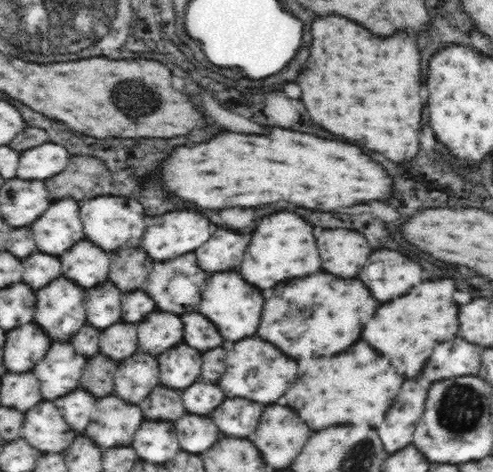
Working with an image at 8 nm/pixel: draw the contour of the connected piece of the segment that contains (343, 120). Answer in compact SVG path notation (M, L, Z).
M318 17L312 23L312 49L308 59L308 69L298 77L298 85L302 89L302 101L308 107L308 113L314 123L324 129L342 135L350 141L360 143L366 149L382 151L382 155L394 163L410 161L420 147L418 131L422 129L422 71L420 71L420 55L414 43L406 33L396 33L392 37L376 37L358 23L346 17Z

